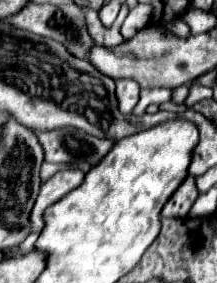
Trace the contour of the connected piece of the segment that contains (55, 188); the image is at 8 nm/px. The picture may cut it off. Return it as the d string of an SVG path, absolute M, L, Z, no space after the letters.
M61 170L57 174L53 174L47 182L41 184L39 198L37 198L37 202L33 206L33 212L31 212L31 232L41 232L43 230L45 208L49 208L57 200L61 200L71 190L75 190L83 182L83 178L85 178L85 174L81 170Z

